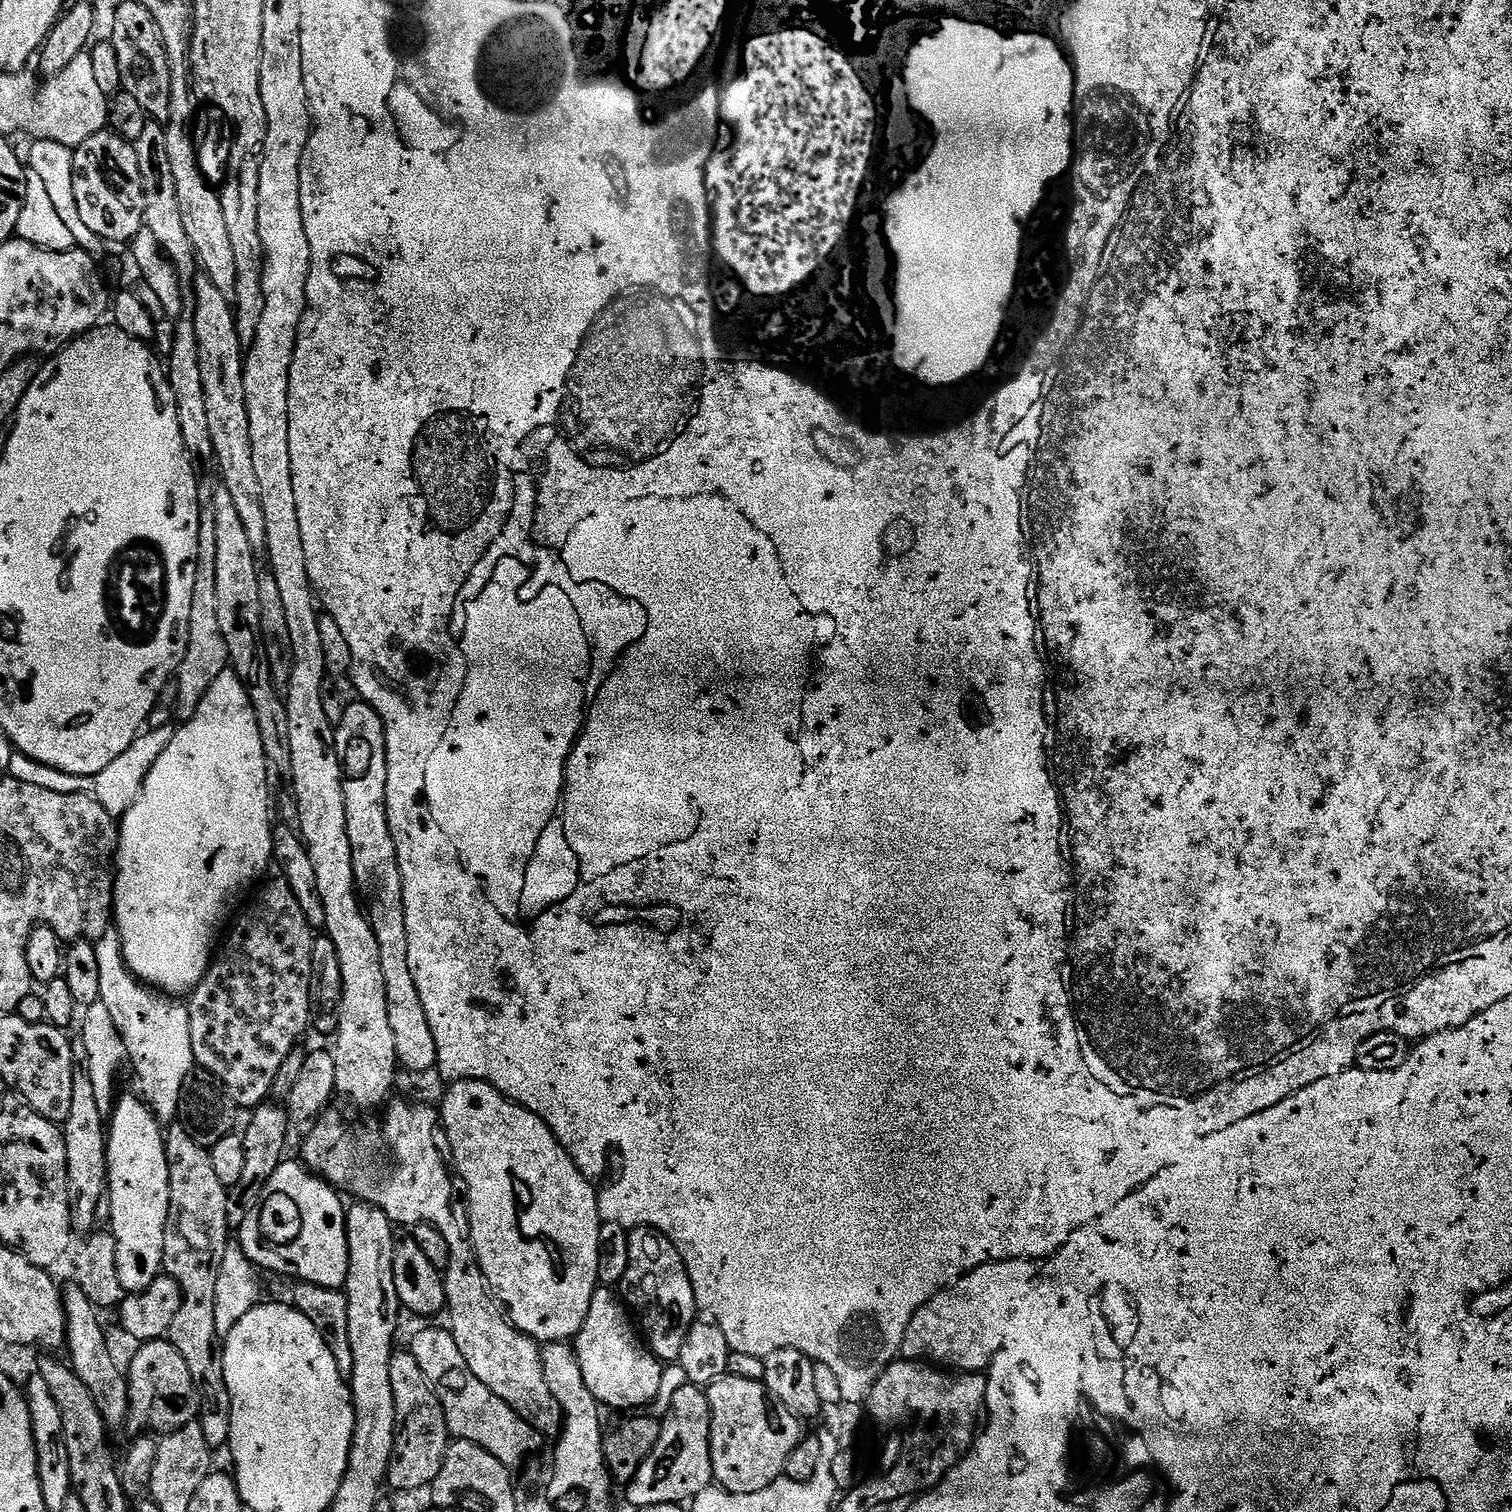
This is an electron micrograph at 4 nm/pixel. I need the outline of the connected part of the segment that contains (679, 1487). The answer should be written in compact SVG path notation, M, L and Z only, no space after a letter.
M699 1384L681 1385L672 1396L668 1413L660 1420L660 1437L654 1442L654 1450L650 1450L646 1462L642 1462L638 1474L626 1488L629 1502L640 1510L659 1504L683 1505L713 1483L712 1411L708 1394Z

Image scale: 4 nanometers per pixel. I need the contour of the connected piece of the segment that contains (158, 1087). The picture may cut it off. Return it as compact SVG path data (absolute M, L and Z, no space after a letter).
M110 926L95 945L100 1001L109 1008L118 1027L130 1068L133 1068L140 1082L139 1093L160 1123L173 1123L180 1111L182 1086L196 1068L193 1040L190 1038L191 1009L185 1003L149 988L132 975L124 961L120 934L115 927Z

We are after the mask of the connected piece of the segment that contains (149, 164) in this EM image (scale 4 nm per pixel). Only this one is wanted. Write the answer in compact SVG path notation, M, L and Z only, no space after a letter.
M150 120L143 127L141 137L135 140L139 172L142 174L144 194L145 227L151 230L160 248L171 260L173 268L181 279L193 279L198 272L198 261L193 243L182 221L181 206L178 203L177 183L171 169L167 129L159 122Z

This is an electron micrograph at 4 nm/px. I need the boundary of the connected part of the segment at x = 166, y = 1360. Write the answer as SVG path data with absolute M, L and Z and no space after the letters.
M165 1338L141 1343L137 1347L133 1364L128 1368L127 1377L131 1427L167 1434L197 1423L202 1411L198 1376L186 1362L186 1358L178 1354L171 1340Z

